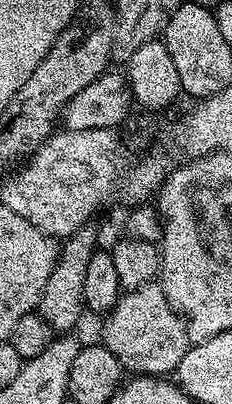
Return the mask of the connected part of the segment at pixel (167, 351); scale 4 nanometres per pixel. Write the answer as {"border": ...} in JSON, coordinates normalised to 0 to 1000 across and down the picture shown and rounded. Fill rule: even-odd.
{"border":[[[685,703],[547,718],[500,745],[478,775],[444,787],[440,849],[569,928],[690,933],[754,926],[784,879],[819,861],[810,809],[789,785],[724,748]]]}

